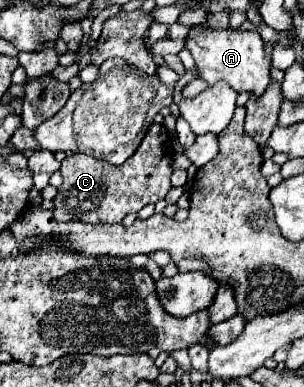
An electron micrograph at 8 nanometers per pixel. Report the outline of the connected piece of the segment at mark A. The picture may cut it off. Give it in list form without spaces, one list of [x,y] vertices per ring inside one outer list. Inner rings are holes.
[[[207,23],[195,25],[189,29],[189,37],[185,47],[191,51],[199,77],[207,81],[207,85],[215,85],[219,79],[231,85],[235,91],[247,91],[261,95],[271,81],[269,75],[269,59],[263,51],[263,39],[257,31],[241,31],[241,29],[211,29]]]

